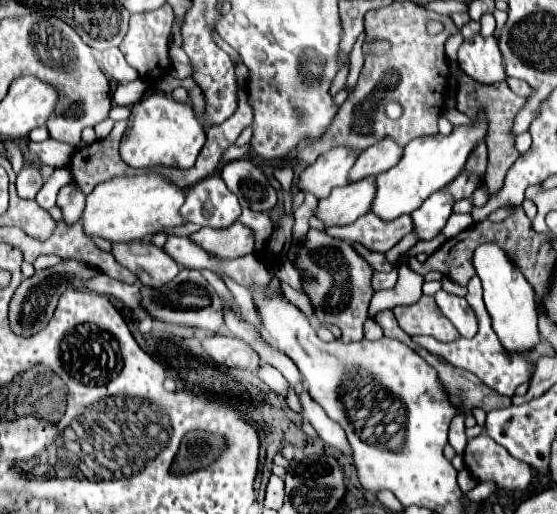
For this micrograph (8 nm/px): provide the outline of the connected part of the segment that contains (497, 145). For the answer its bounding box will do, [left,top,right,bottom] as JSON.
[456,74,526,194]

